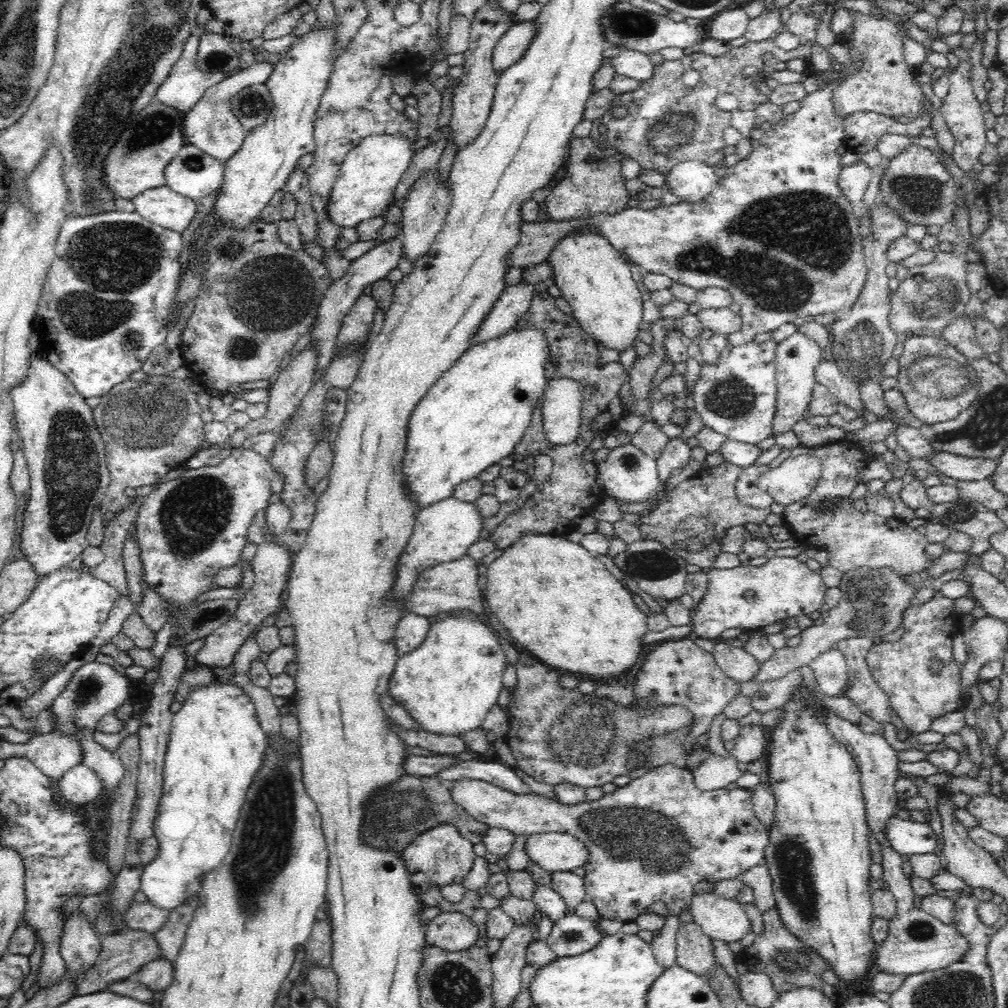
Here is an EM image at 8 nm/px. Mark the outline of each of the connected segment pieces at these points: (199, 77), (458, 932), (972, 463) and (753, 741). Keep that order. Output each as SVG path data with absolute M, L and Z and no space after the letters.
M194 30L184 46L183 56L179 58L172 68L171 74L164 80L155 94L155 99L176 107L180 112L186 113L204 96L208 88L219 84L224 78L218 73L202 73L196 69L196 62L200 32Z
M456 911L441 912L426 927L427 942L450 952L466 950L478 940L475 922L467 914Z
M942 449L926 456L928 463L936 466L942 476L956 478L957 481L979 482L996 472L997 459L972 458L944 452Z
M762 725L741 726L738 736L733 740L731 755L737 762L764 760L766 755L766 732Z

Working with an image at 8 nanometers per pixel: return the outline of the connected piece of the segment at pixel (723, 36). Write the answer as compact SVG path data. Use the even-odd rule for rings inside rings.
M734 5L709 21L708 37L729 44L732 40L745 36L750 20L743 6Z

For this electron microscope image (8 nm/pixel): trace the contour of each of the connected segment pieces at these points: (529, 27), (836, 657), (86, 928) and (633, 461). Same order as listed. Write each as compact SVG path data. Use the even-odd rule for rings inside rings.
M525 21L523 23L514 23L511 29L496 44L493 53L493 70L500 74L513 66L517 59L524 54L525 48L529 46L533 38L533 22Z
M830 648L824 654L817 656L809 666L816 678L816 688L826 696L840 696L846 680L847 660L844 654L835 648Z
M79 909L72 912L64 926L64 936L60 944L60 954L70 975L82 978L92 968L101 951L101 940L102 937L81 916Z
M623 444L613 448L607 458L597 467L597 482L605 492L605 496L616 500L619 505L632 504L634 502L646 502L652 499L661 486L657 460L650 458L634 444Z

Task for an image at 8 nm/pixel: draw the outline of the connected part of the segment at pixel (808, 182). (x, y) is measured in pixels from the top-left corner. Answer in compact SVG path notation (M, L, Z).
M835 82L828 84L823 90L818 90L800 101L800 108L795 113L786 114L778 124L772 124L765 127L765 132L758 140L758 146L753 148L752 154L747 160L736 162L728 171L728 174L719 180L714 190L701 202L688 203L686 201L671 204L669 206L659 205L650 210L644 210L640 207L628 207L616 214L598 213L589 215L588 217L571 218L563 221L523 221L520 230L520 242L510 254L508 266L514 266L524 270L527 266L540 264L547 260L548 256L555 246L559 244L563 238L572 237L575 233L596 232L597 236L602 236L616 250L619 250L624 260L634 262L642 268L643 272L652 274L664 274L671 278L673 282L683 284L696 291L704 290L704 288L724 288L731 293L731 299L740 304L741 309L741 327L739 331L726 335L728 344L739 345L740 343L750 342L756 334L762 332L771 332L780 328L786 322L800 322L805 316L818 316L818 314L826 314L826 312L838 312L842 308L851 309L858 301L860 294L863 293L865 283L867 281L868 267L865 258L862 226L860 225L859 211L856 204L850 202L839 189L837 185L838 177L843 165L841 157L836 154L836 150L844 145L845 130L843 118L834 112L833 93L837 90Z

